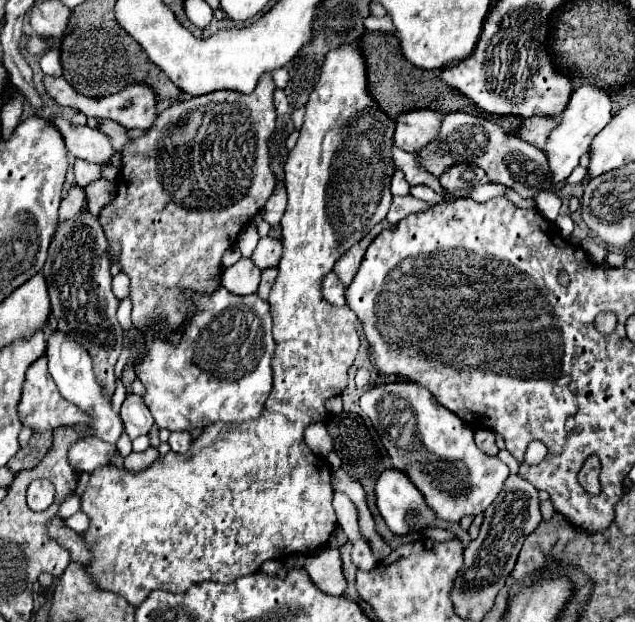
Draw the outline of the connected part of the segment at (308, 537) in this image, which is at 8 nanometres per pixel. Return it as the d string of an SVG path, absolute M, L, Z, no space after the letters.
M340 46L338 50L330 50L330 54L326 54L326 60L322 64L322 72L320 72L320 80L314 88L314 92L310 94L310 100L306 104L306 116L304 116L304 124L300 128L300 138L296 142L296 146L290 150L284 172L286 172L286 192L288 192L288 206L286 212L282 216L282 258L278 264L278 276L272 284L270 290L270 312L274 318L274 326L272 326L272 334L276 340L276 354L274 354L274 388L266 400L266 406L262 410L262 416L254 422L242 422L242 424L212 424L204 430L204 434L200 438L194 440L192 448L186 454L176 454L176 452L168 452L166 456L160 456L150 468L142 470L142 472L128 472L116 466L104 466L96 472L92 472L88 488L82 496L82 512L86 512L92 520L90 528L84 532L86 542L92 548L92 556L94 562L88 566L92 580L96 582L98 588L104 590L112 590L122 594L132 606L138 606L146 594L150 594L150 590L164 590L164 592L172 592L172 594L182 594L186 590L190 590L190 586L198 584L198 582L220 582L220 584L230 584L246 574L254 574L262 562L266 560L282 560L288 554L296 554L296 552L316 552L316 548L326 546L330 534L336 528L336 514L332 510L332 484L330 484L330 466L324 458L316 456L306 444L304 444L304 428L314 424L314 422L322 422L326 420L326 408L324 408L324 400L332 398L332 396L340 396L344 392L344 388L348 386L348 370L354 364L354 358L358 354L358 346L360 346L360 338L356 332L356 316L352 314L352 310L348 308L338 308L328 304L322 298L320 292L320 282L322 278L332 270L334 262L352 246L356 244L360 238L364 238L378 222L382 222L388 214L390 202L392 202L392 192L390 192L390 180L394 174L394 160L392 160L392 136L394 136L394 120L390 120L378 106L376 102L370 98L368 94L368 82L366 82L366 66L364 66L364 58L358 52L358 46Z

